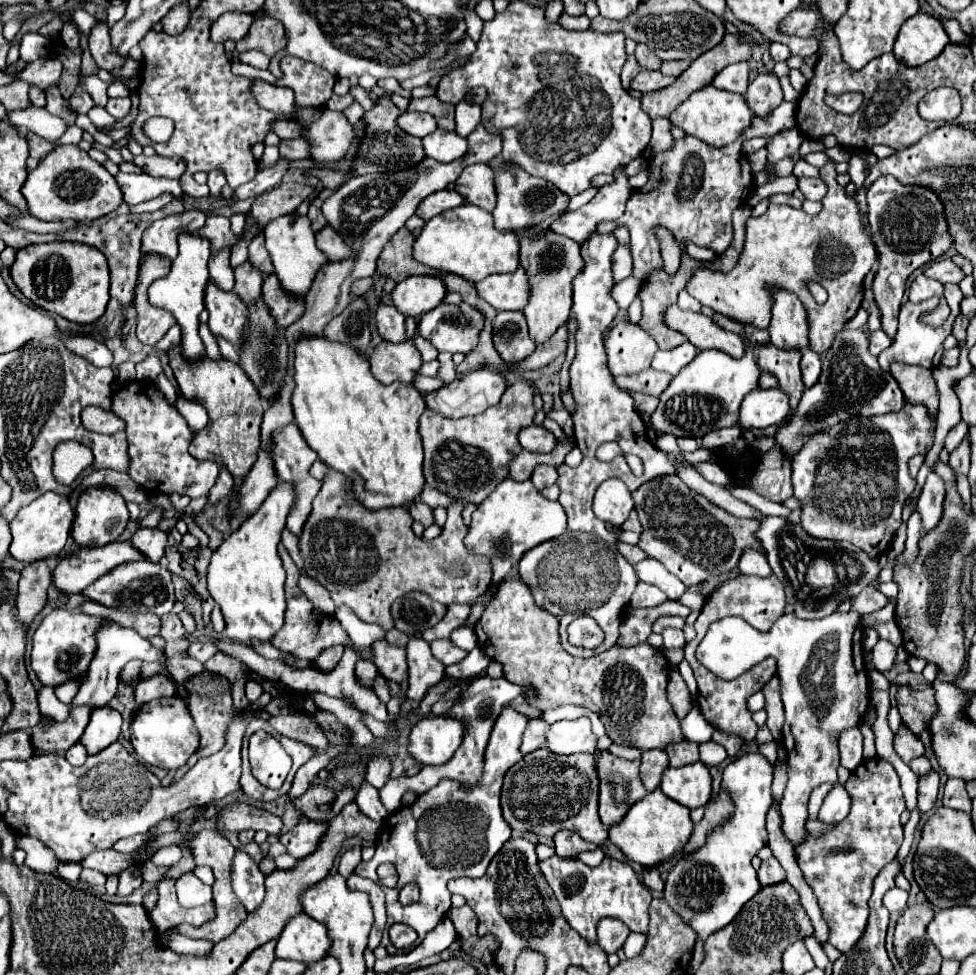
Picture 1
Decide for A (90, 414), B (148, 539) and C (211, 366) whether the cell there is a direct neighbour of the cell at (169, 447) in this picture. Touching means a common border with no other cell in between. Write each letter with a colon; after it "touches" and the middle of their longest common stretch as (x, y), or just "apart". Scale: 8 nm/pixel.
A: touches (119, 417)
B: apart
C: touches (197, 458)

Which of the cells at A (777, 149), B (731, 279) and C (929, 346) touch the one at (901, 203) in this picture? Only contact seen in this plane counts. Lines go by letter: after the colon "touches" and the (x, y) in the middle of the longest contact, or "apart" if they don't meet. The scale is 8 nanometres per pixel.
A: apart
B: touches (872, 242)
C: touches (897, 321)

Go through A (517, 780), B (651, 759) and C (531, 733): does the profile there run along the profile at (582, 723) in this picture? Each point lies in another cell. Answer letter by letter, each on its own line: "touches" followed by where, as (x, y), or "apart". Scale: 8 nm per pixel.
A: touches (567, 754)
B: apart
C: touches (545, 736)

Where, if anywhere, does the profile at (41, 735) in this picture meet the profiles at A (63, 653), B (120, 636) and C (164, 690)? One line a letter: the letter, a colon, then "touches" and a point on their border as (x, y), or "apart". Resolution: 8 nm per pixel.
A: apart
B: touches (83, 705)
C: apart

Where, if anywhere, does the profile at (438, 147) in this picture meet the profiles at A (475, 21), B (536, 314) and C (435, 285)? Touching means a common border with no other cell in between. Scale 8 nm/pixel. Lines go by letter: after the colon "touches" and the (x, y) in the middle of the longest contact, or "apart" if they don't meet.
A: apart
B: apart
C: apart

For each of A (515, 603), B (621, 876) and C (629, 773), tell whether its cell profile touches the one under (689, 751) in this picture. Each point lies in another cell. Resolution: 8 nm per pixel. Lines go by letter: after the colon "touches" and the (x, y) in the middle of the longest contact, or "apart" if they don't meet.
A: touches (674, 743)
B: apart
C: apart

